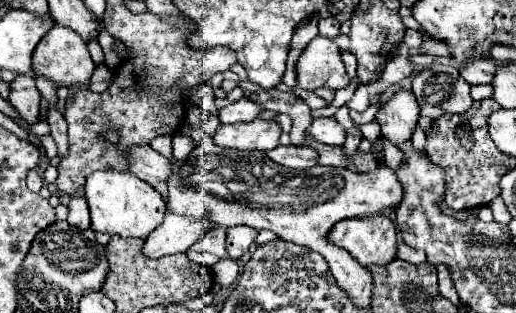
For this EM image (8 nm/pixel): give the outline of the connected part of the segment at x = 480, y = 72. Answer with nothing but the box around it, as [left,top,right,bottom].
[460,60,496,84]

